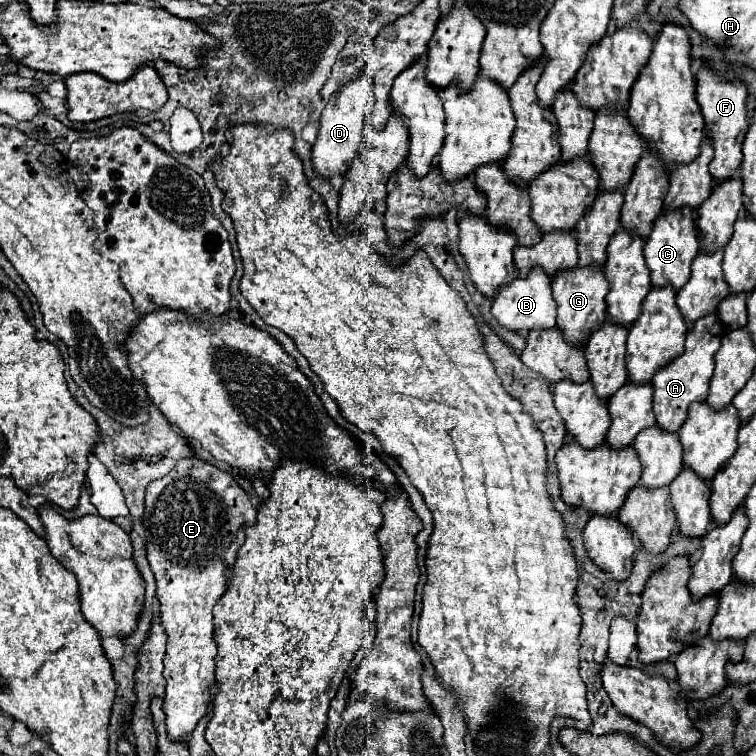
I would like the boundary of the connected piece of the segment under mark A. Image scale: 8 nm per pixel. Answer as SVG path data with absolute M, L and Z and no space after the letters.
M715 313L701 317L699 321L695 321L693 329L687 333L683 355L679 355L667 367L657 371L657 375L651 381L651 385L653 385L653 413L657 419L657 427L661 427L669 433L679 431L679 427L687 419L689 405L695 401L707 399L709 379L711 379L713 367L715 367L713 355L721 347L721 339L725 337L725 333L727 331Z

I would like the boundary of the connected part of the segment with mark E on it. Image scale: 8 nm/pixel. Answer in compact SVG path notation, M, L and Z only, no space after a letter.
M199 457L181 459L177 467L163 479L153 481L145 495L145 545L149 567L157 581L159 619L167 633L165 653L165 679L167 695L163 711L167 715L167 735L171 741L189 741L199 719L209 711L209 685L215 681L215 655L217 645L213 643L213 607L225 593L225 581L229 581L229 569L237 557L237 549L245 541L245 529L257 519L249 495L233 481L233 477Z

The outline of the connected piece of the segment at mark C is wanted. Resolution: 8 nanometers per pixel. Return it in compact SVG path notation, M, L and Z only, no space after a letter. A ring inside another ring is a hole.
M689 207L679 209L679 211L663 211L661 217L655 221L653 231L645 243L643 255L645 263L651 271L651 285L653 287L673 287L679 291L691 275L691 261L699 253L699 239L697 239L697 229L693 223L693 211Z

